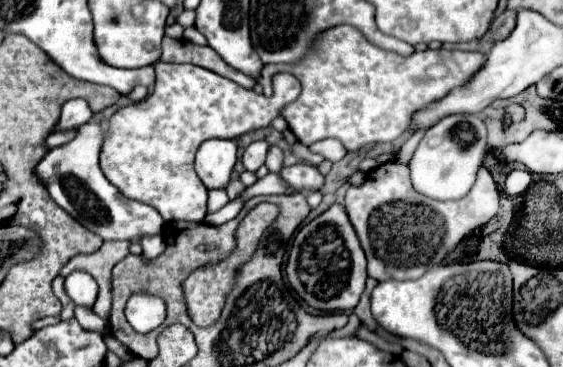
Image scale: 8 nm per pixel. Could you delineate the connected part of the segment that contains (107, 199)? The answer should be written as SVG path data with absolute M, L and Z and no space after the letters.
M87 122L77 128L77 136L57 148L51 148L45 158L37 164L37 174L45 182L51 198L73 216L81 226L101 236L103 240L139 240L143 236L161 234L165 220L155 208L129 200L123 196L99 168L99 152L103 144L103 128Z

